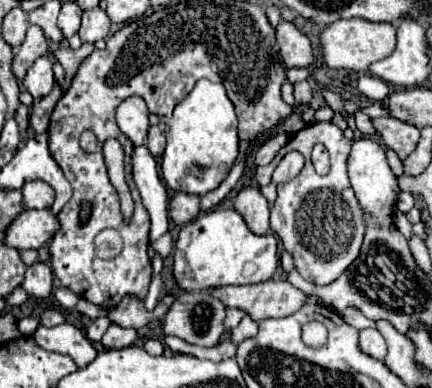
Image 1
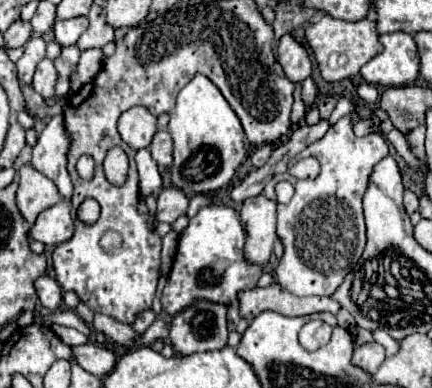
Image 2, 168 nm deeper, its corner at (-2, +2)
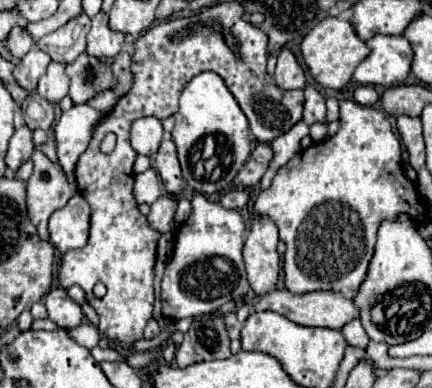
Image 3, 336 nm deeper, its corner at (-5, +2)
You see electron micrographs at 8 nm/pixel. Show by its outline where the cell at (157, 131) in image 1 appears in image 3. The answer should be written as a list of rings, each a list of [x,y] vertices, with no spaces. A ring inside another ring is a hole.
[[[162,140],[156,156],[154,156],[154,166],[170,194],[180,194],[182,188],[182,174],[178,166],[178,156],[176,156],[176,146],[172,140]]]

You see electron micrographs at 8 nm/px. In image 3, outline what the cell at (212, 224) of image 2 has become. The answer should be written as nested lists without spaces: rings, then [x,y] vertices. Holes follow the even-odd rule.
[[[202,194],[192,198],[192,216],[178,228],[172,262],[166,264],[162,280],[162,312],[166,318],[182,320],[212,314],[230,298],[238,298],[250,290],[242,262],[244,230],[238,210],[210,202]]]

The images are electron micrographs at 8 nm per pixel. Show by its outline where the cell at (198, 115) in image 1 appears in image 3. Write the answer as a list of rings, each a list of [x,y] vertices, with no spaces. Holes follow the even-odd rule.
[[[200,72],[194,76],[180,96],[180,110],[174,118],[172,140],[178,148],[184,182],[200,194],[216,194],[228,188],[248,160],[252,140],[248,120],[224,80],[216,72]]]

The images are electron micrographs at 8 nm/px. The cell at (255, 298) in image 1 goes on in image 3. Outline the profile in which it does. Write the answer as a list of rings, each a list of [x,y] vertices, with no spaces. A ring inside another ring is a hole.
[[[274,290],[274,292],[260,296],[258,302],[254,304],[254,310],[256,312],[260,312],[260,310],[278,312],[300,326],[328,326],[328,328],[338,328],[338,330],[348,320],[358,318],[358,310],[356,310],[354,302],[344,298],[342,294],[332,294],[332,292],[306,292],[300,296],[300,294],[292,294],[288,290]]]

